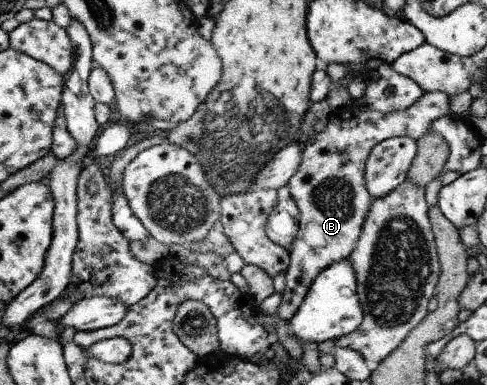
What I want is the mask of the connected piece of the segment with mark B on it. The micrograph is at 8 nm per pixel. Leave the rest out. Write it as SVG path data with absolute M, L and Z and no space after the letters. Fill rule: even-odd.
M425 92L417 99L415 104L407 109L387 113L371 110L369 107L361 106L358 102L352 100L346 107L347 113L349 113L347 117L334 112L329 117L324 131L313 132L308 138L304 138L299 167L286 185L287 189L290 189L299 210L299 227L289 251L290 264L285 273L285 289L282 292L281 305L277 309L280 318L289 321L297 313L308 289L319 273L339 260L347 260L355 249L357 240L361 235L363 222L369 213L373 200L372 195L367 191L364 176L366 161L373 147L394 136L409 136L411 139L417 140L425 135L431 131L431 124L436 119L451 113L450 97L445 92Z

